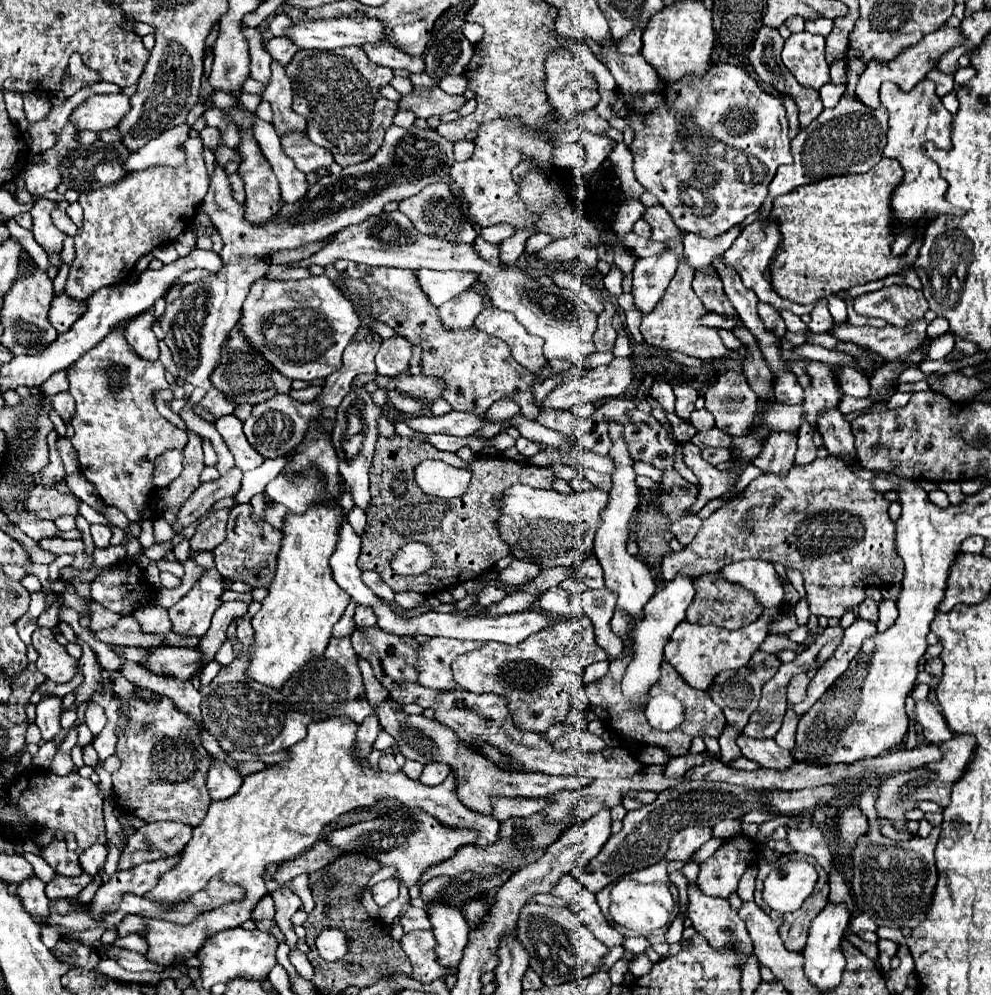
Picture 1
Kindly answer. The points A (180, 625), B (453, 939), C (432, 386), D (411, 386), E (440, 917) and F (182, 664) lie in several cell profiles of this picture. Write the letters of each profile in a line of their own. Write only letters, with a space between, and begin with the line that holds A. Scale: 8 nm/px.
A
B E
C D
F

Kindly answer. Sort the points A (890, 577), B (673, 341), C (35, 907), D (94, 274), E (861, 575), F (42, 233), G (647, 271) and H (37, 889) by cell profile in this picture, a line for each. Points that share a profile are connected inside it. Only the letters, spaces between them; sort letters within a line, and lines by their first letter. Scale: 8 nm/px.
A E
B
C H
D
F
G

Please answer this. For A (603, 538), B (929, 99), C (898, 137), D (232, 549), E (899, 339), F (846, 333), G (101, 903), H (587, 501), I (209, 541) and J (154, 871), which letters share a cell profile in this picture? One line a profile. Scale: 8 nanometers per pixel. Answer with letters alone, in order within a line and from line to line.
A
B C
D
E F
G J
H
I

